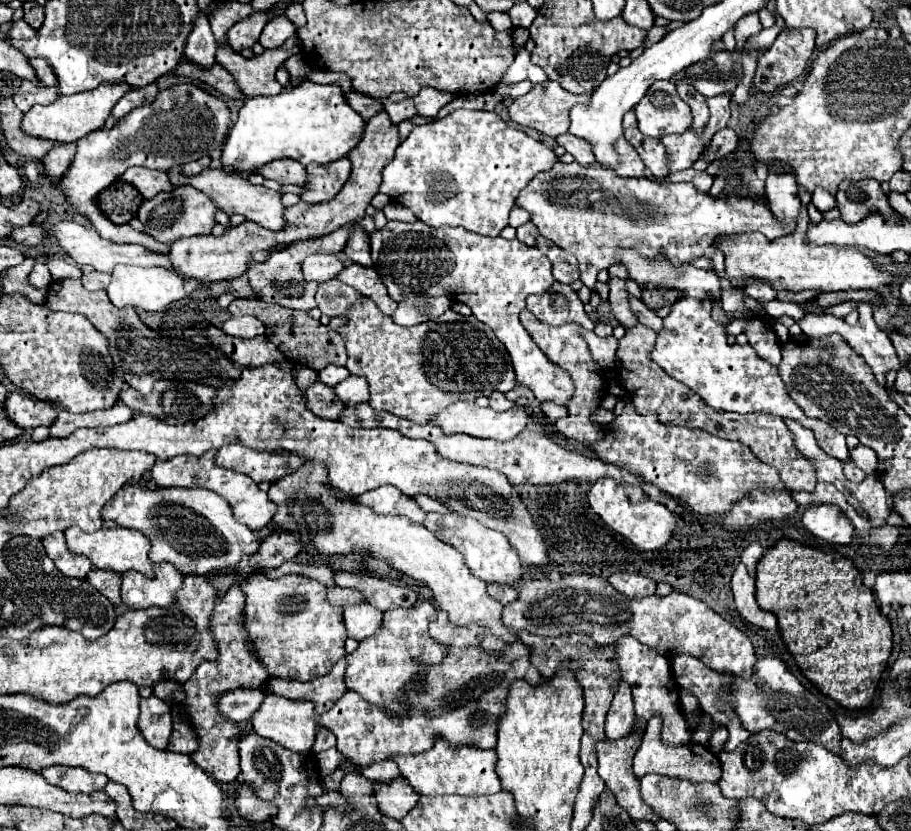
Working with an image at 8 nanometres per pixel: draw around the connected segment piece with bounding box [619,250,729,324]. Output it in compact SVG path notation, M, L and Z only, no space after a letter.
M619 250L619 262L627 266L629 270L629 278L635 280L637 284L657 284L657 286L663 286L663 288L677 288L681 290L683 296L691 296L691 298L697 298L697 300L711 300L713 304L713 316L723 322L723 324L729 324L729 318L725 316L725 310L721 308L721 286L719 286L719 278L717 274L713 272L707 272L707 270L699 270L691 264L683 264L683 266L673 266L669 260L665 260L663 256L657 256L657 260L647 260L643 256L637 254L637 250Z

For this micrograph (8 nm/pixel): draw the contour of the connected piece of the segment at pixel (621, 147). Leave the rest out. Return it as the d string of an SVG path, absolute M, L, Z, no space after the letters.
M621 136L617 140L617 154L621 158L621 166L617 166L615 174L617 176L633 176L633 178L643 178L643 160L635 152L635 148Z

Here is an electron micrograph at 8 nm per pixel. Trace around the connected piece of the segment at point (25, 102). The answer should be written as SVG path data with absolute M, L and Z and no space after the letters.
M23 80L19 90L13 94L13 102L21 112L27 112L35 104L51 104L57 96L57 88L41 88L29 80Z

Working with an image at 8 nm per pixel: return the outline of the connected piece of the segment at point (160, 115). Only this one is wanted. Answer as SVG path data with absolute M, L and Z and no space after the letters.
M177 84L173 88L161 90L151 104L139 106L133 110L133 114L121 118L121 122L115 122L113 128L97 130L81 138L77 142L77 154L69 170L63 174L59 186L65 192L65 200L77 208L79 214L85 216L105 240L119 244L143 244L153 252L167 254L167 244L155 242L155 238L133 230L129 224L117 226L109 222L99 210L93 210L93 198L111 182L115 182L125 172L125 168L145 166L167 172L175 164L187 164L209 154L225 142L229 122L231 112L225 102L217 100L195 84Z

